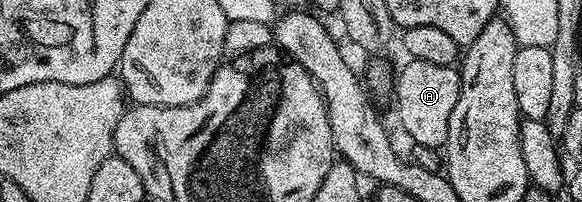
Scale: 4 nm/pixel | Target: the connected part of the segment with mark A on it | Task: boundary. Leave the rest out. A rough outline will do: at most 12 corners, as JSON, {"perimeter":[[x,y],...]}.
{"perimeter":[[409,59],[393,84],[396,122],[444,148],[461,92],[456,66]]}

